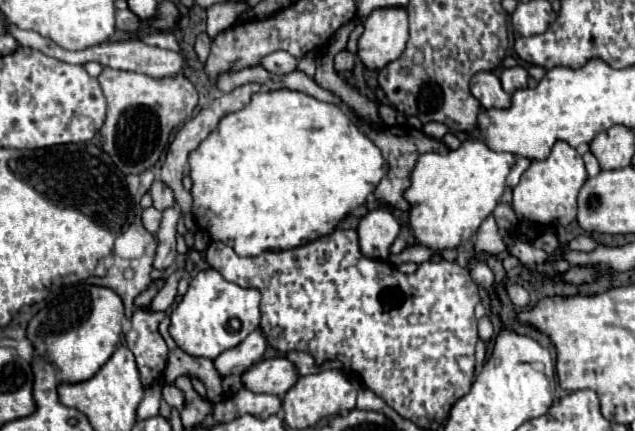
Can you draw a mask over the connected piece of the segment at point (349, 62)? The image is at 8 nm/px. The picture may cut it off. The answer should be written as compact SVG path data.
M348 50L340 52L340 54L336 56L336 60L334 60L334 68L336 68L336 72L352 70L352 66L354 66L354 56L352 56Z

